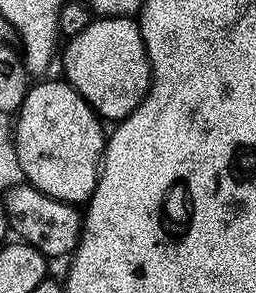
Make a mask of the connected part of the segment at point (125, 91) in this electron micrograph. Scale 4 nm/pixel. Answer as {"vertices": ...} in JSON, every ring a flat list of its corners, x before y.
{"vertices":[[97,16,90,21,85,30,67,38,66,44,68,46,65,49,63,46,62,49,62,57,64,53,63,80,73,85,78,95,82,95,86,103,90,103,97,117,105,122,119,123,140,106,152,85,152,65,148,61,148,52,140,34,139,24,132,17]]}

